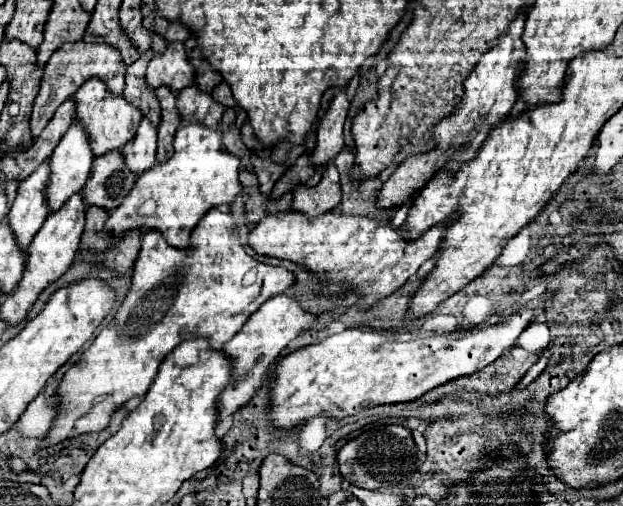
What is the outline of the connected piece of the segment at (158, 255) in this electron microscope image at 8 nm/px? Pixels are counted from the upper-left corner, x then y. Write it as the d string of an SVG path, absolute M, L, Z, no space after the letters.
M219 209L207 211L207 215L203 215L203 219L191 233L191 245L185 249L171 247L167 241L163 241L163 235L157 233L155 229L145 231L143 245L133 267L131 289L123 299L123 305L115 313L115 319L105 329L101 329L91 347L83 351L79 363L71 365L71 369L65 373L57 389L61 409L47 433L45 445L59 443L67 437L75 437L89 431L101 431L101 427L107 427L111 413L121 403L127 403L131 397L143 395L149 389L159 371L161 361L179 343L191 337L209 337L211 347L221 349L237 331L241 331L243 323L267 299L285 293L293 283L295 275L289 269L279 265L267 265L247 255L247 251L239 241L239 231L231 211L225 213Z

